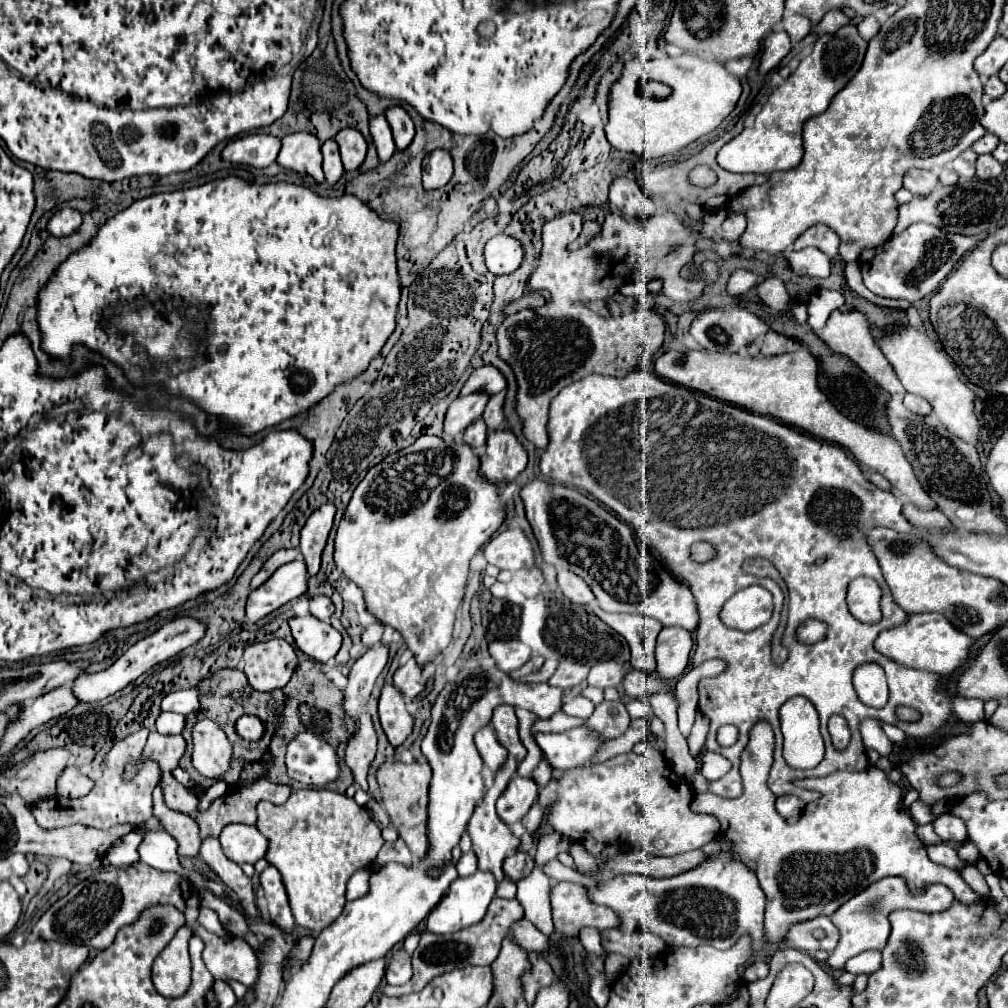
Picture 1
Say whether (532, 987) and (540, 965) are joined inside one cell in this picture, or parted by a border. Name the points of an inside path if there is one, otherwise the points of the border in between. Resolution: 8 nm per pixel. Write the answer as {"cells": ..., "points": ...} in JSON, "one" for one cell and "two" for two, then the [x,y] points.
{"cells":"one","points":[[536,976]]}

